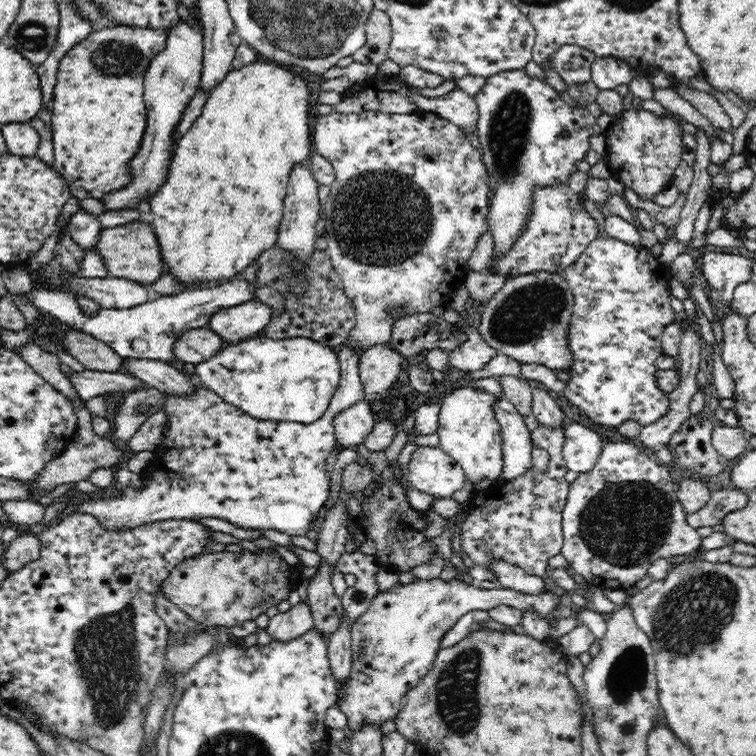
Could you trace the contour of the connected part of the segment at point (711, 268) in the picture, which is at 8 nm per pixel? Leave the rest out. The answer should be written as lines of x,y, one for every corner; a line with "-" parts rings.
703,251
698,261
701,263
699,275
724,302
730,303
733,300
734,289
740,283
750,281
753,259
733,253

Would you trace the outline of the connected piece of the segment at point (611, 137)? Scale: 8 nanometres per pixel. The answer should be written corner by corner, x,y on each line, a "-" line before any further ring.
646,109
622,110
604,132
607,146
606,161
612,170
612,176
623,182
626,188
636,192
638,197
652,201
660,189
672,182
680,157
684,153
684,132
679,125
680,119
682,118
673,113
658,117

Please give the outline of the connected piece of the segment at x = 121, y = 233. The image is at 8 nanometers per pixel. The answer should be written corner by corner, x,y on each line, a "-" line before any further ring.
148,217
101,230
96,247
110,277
126,278
138,284
150,286
164,272
158,239

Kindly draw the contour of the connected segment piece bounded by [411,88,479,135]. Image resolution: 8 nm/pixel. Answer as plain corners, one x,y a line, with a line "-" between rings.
455,88
449,94
438,98
427,98
414,94
411,102
415,102
418,110
432,112
440,118
455,124
466,135
477,134
478,109
475,99
466,92

